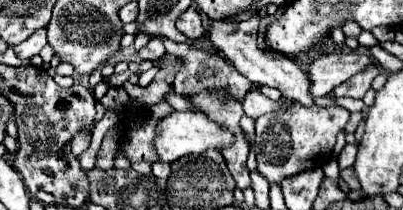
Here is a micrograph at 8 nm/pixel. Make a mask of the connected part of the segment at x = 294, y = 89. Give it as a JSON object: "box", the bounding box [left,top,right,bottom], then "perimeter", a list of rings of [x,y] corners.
{"box":[210,16,314,105],"perimeter":[[[258,16],[248,19],[248,21],[238,21],[238,23],[212,21],[212,27],[210,27],[212,43],[228,57],[228,61],[238,69],[238,73],[242,73],[252,83],[276,87],[282,93],[282,97],[298,101],[302,105],[312,105],[314,97],[310,95],[308,75],[292,59],[282,57],[280,53],[274,53],[274,51],[264,51],[264,49],[258,47],[258,41],[256,41],[258,23],[260,23]]]}

